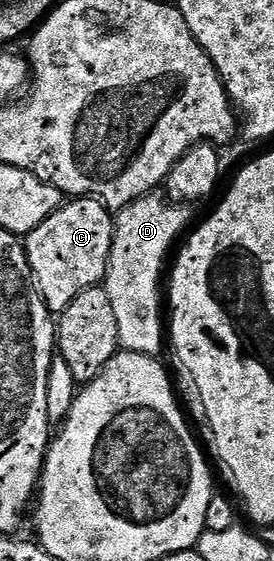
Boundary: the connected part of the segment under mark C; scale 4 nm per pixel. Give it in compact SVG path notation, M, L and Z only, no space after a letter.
M73 198L57 208L33 232L24 237L25 257L29 260L31 279L41 296L41 301L48 306L50 313L61 314L75 297L89 288L98 287L109 271L109 255L113 249L114 213L99 200L92 198Z

